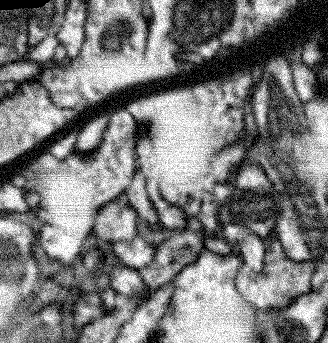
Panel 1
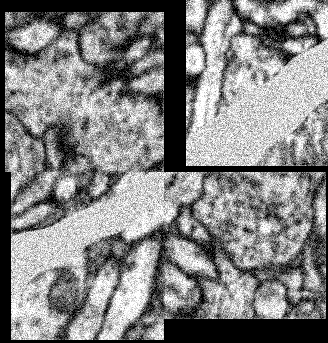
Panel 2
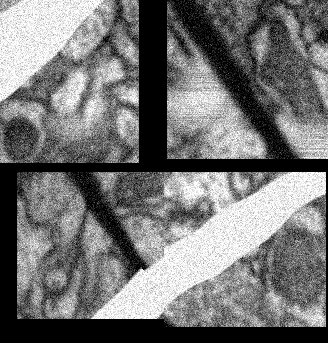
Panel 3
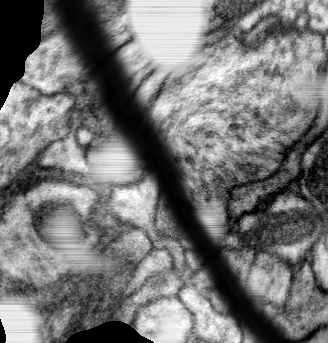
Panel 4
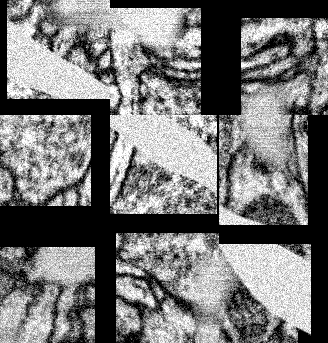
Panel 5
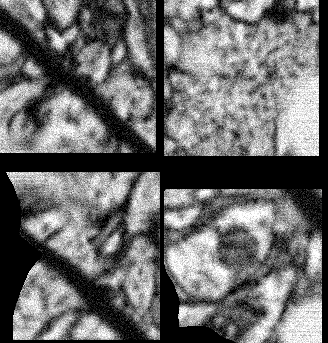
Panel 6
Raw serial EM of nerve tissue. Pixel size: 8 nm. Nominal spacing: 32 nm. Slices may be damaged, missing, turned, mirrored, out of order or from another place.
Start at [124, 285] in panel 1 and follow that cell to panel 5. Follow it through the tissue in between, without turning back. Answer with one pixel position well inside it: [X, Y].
[122, 320]

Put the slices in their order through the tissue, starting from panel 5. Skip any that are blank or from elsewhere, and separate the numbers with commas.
5, 2, 6, 3, 1, 4

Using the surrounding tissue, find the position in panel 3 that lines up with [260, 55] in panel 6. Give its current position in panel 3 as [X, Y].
[205, 298]

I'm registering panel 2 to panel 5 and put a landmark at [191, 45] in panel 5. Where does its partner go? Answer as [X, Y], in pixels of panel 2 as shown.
[281, 8]

